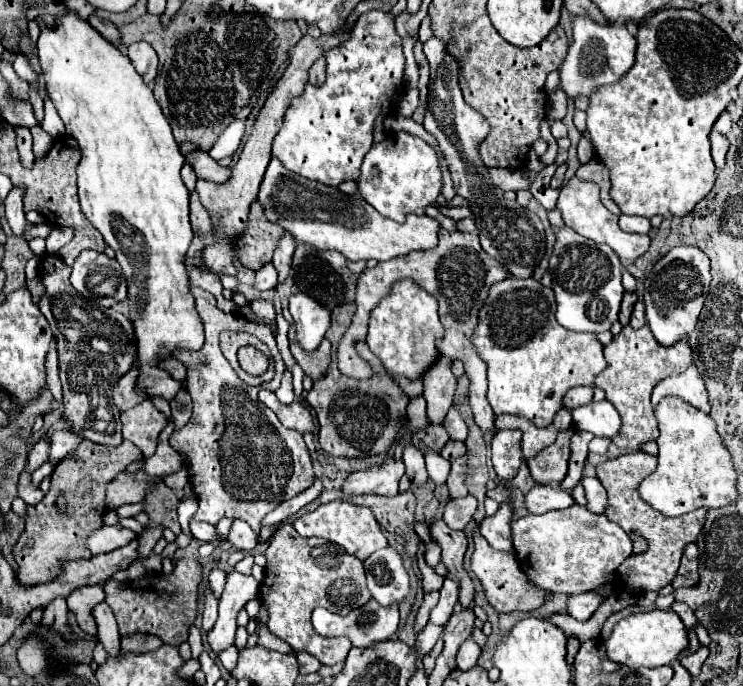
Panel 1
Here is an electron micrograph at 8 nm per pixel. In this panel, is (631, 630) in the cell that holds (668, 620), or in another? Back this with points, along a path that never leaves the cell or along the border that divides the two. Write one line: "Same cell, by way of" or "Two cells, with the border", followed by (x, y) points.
Same cell, by way of (654, 618)

